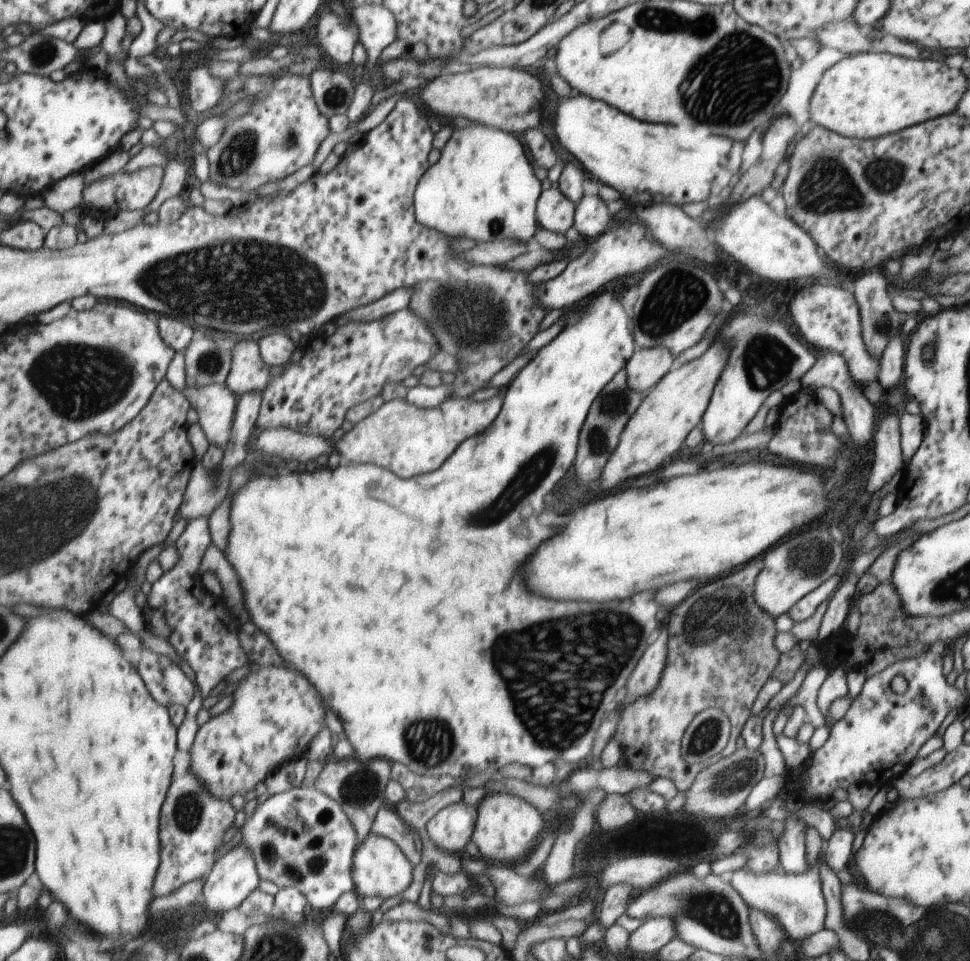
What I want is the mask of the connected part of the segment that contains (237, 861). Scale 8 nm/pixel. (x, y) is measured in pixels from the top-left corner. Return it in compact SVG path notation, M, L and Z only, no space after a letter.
M242 842L219 860L212 875L206 881L203 903L207 913L224 915L235 908L241 909L241 905L256 892L260 882L262 880L256 858L251 849L246 849Z

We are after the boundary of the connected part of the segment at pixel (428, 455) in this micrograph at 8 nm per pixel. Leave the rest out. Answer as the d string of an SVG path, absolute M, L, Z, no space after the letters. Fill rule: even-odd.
M502 391L494 398L482 402L477 402L472 398L453 398L440 404L439 407L427 409L418 408L406 399L392 399L384 402L376 412L354 424L350 432L345 433L336 442L336 446L338 446L340 454L343 454L351 462L371 464L388 469L390 472L396 473L396 476L399 476L402 480L427 475L428 472L438 470L464 440L484 432L496 420L496 416L500 414L502 408L503 396Z

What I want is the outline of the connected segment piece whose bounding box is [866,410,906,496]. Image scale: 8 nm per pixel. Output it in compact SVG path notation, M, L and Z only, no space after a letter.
M896 410L892 414L886 412L878 422L878 430L873 440L874 460L866 480L866 489L870 496L880 492L894 478L894 474L898 470L904 470L906 466L900 450L900 428L895 412Z

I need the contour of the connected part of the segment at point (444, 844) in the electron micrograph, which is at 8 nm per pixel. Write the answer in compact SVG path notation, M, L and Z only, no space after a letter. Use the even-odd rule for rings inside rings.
M463 801L450 804L428 822L428 836L443 852L461 855L472 839L477 815L477 808Z

